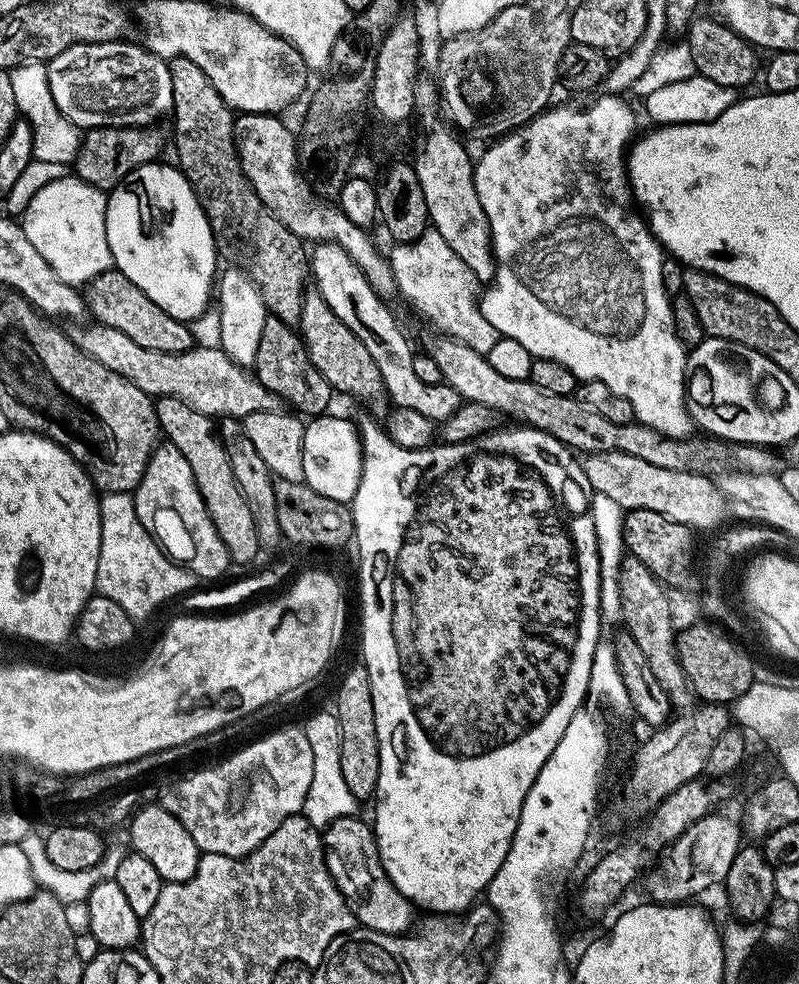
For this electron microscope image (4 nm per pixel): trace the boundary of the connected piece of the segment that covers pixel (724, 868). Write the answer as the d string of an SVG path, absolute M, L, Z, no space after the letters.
M725 803L706 818L694 822L694 826L686 829L667 849L666 855L659 861L660 869L652 880L651 899L655 903L688 902L715 884L716 887L723 885L726 874L730 874L730 865L742 847L742 808L740 804L732 803Z

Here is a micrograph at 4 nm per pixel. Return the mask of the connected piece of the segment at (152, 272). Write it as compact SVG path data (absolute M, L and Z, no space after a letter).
M153 162L138 166L138 170L134 170L119 186L107 193L108 205L105 208L106 239L109 242L115 271L126 274L126 278L130 278L130 282L134 282L134 286L138 286L138 290L142 290L142 294L146 294L146 298L150 298L158 306L162 306L162 310L166 310L166 314L170 314L175 320L193 322L192 320L198 319L207 310L208 295L211 297L214 292L214 281L218 276L218 267L216 268L216 260L218 261L216 239L212 233L210 222L202 210L200 199L196 197L196 192L190 186L188 179L184 177L179 167L173 166L171 163L169 163L170 165L164 163Z

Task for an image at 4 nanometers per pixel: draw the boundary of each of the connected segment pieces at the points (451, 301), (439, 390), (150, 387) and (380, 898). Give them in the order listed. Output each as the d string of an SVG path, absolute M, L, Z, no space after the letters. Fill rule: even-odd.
M429 228L414 243L392 246L388 257L400 290L413 300L417 308L430 318L441 333L462 341L476 353L488 355L500 337L480 310L474 290L478 287L476 275L462 258L447 246L442 234Z
M320 242L315 245L316 249L310 252L310 276L314 281L315 291L326 298L326 306L354 330L358 342L370 350L370 358L378 362L378 370L382 370L382 382L387 399L397 408L409 408L418 410L418 414L426 414L434 422L443 422L450 418L461 406L461 398L449 384L427 384L414 374L412 357L414 349L408 345L396 316L387 308L385 301L372 289L370 282L362 274L362 270L342 250L342 246ZM316 280L316 284L315 284Z
M80 322L71 329L70 335L75 344L94 362L102 362L102 366L114 370L114 374L122 374L138 390L147 396L159 398L173 396L186 406L194 406L202 414L219 418L232 416L236 420L243 420L245 416L255 412L279 412L282 401L247 367L233 362L219 346L200 348L194 346L188 352L166 354L158 350L146 350L146 346L138 346L138 342L130 342L122 330L114 330L114 326L106 326L95 322Z
M359 815L338 818L323 829L324 861L359 927L399 936L411 929L414 905L390 882L380 861L373 825L360 819Z

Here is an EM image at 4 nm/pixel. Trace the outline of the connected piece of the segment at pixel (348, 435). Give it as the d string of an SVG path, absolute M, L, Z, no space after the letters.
M332 415L313 417L305 425L302 450L304 483L323 497L348 504L361 482L363 441L354 422Z

